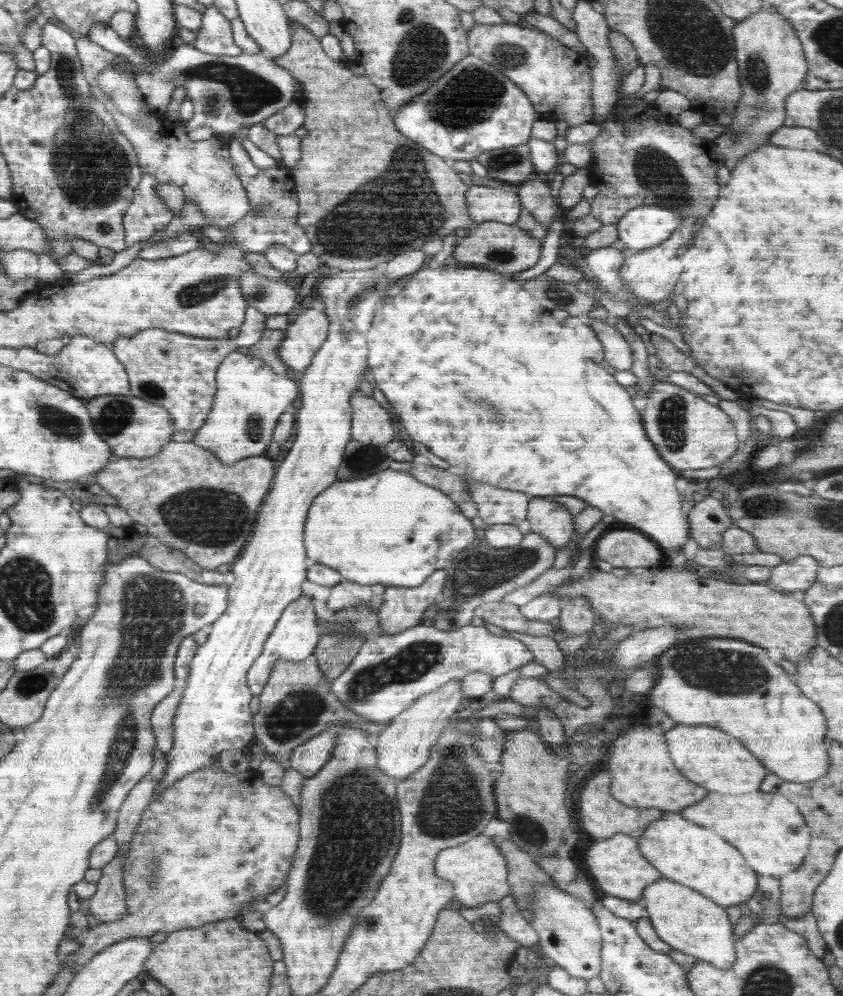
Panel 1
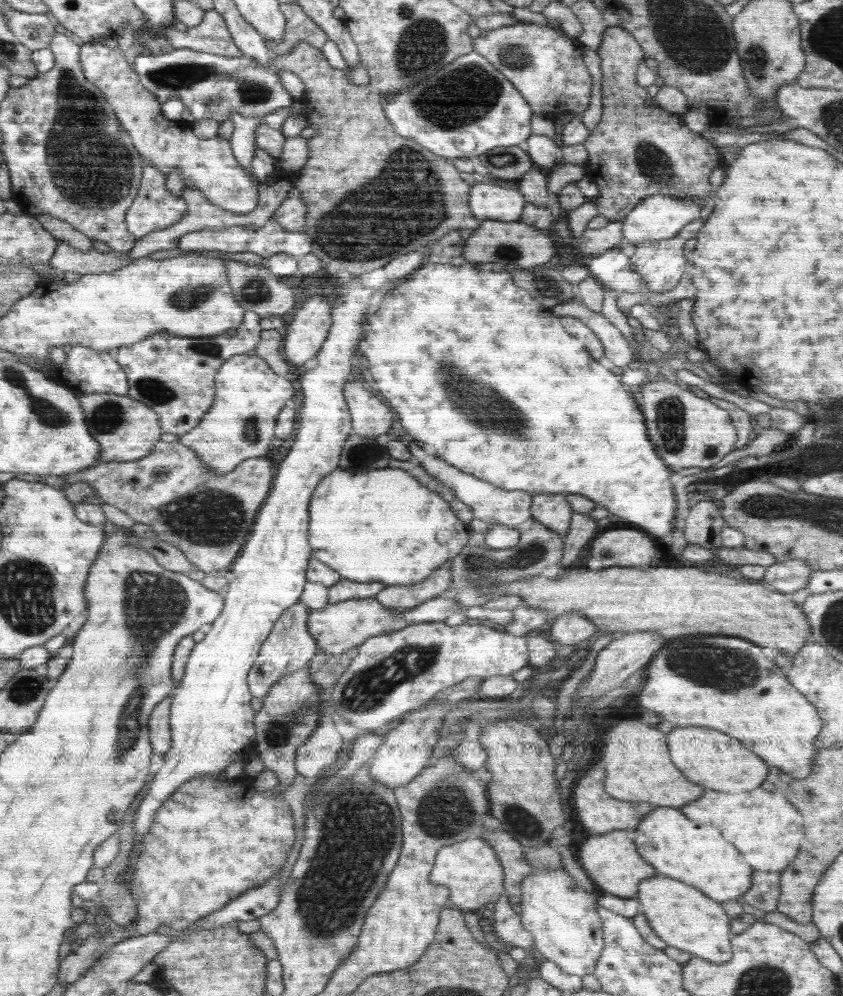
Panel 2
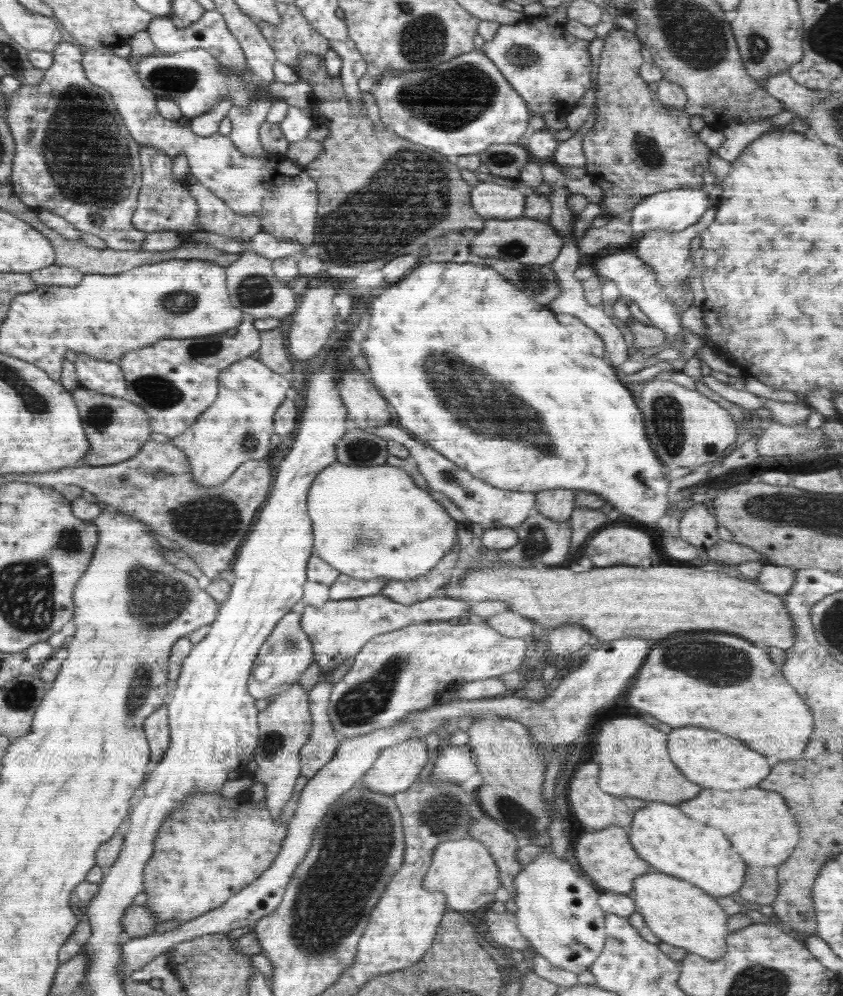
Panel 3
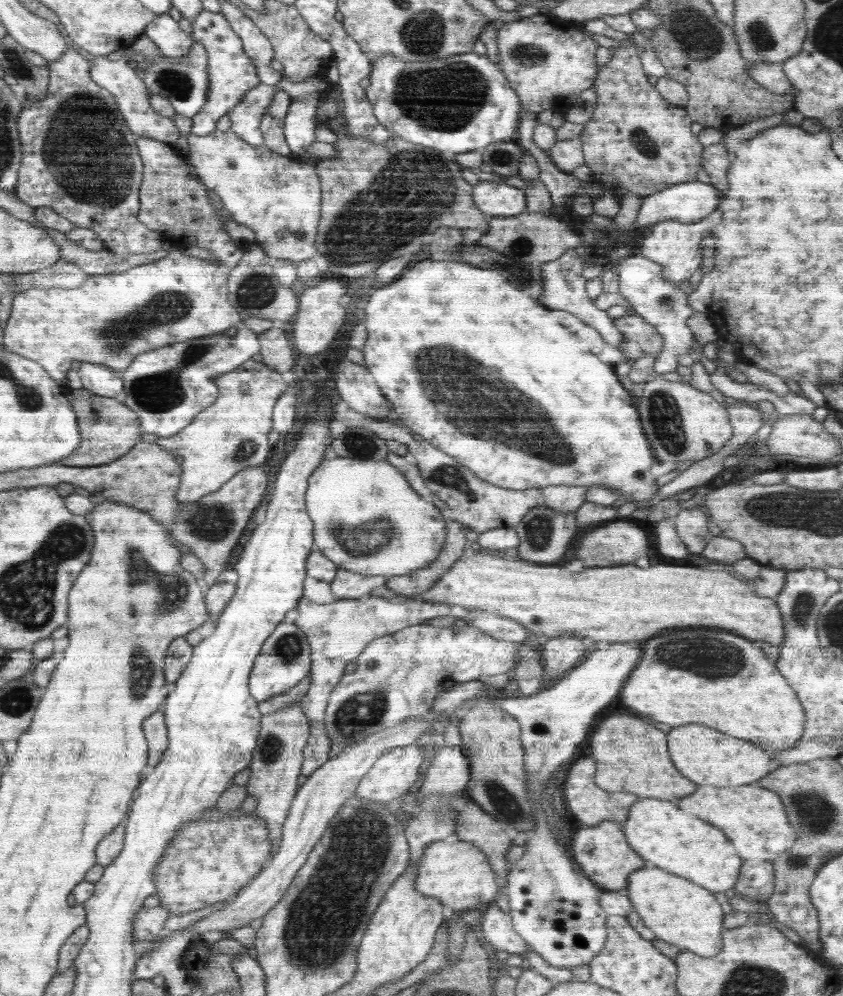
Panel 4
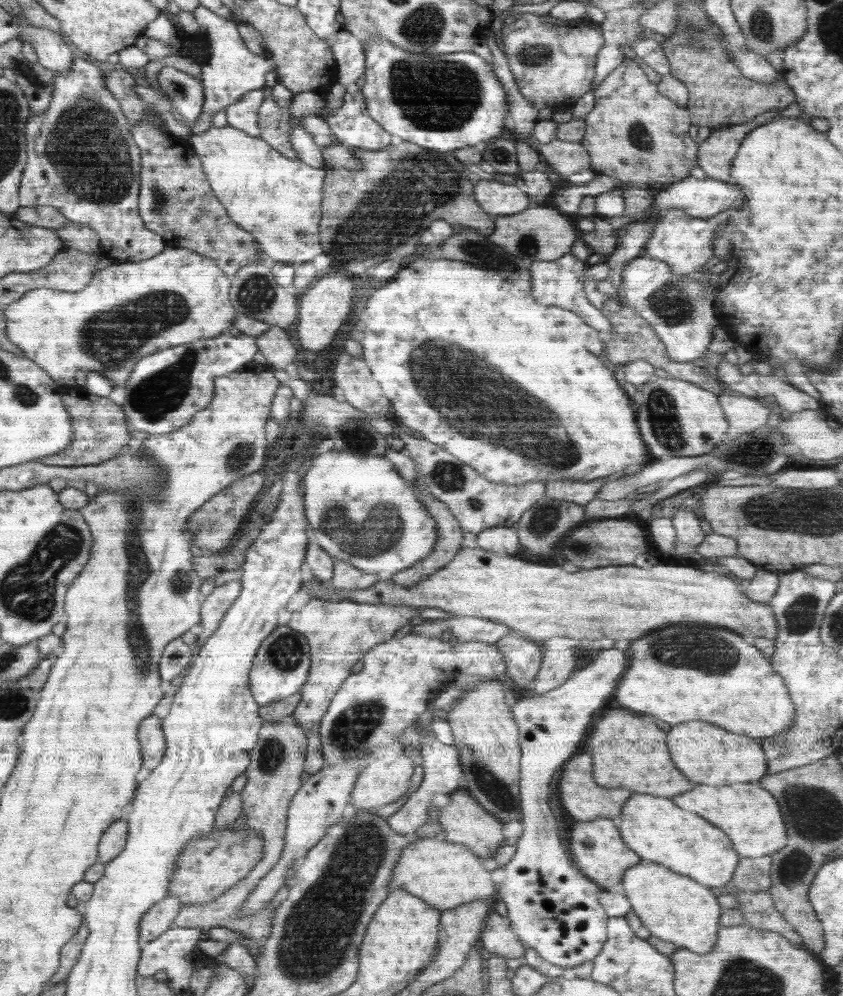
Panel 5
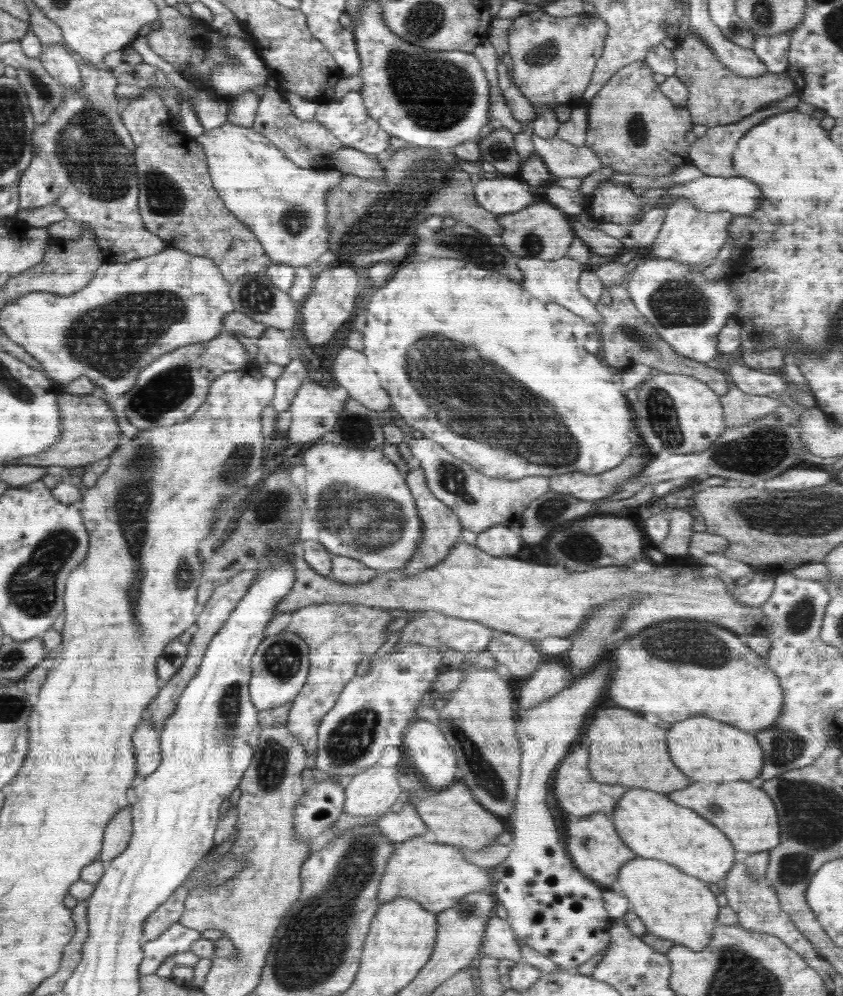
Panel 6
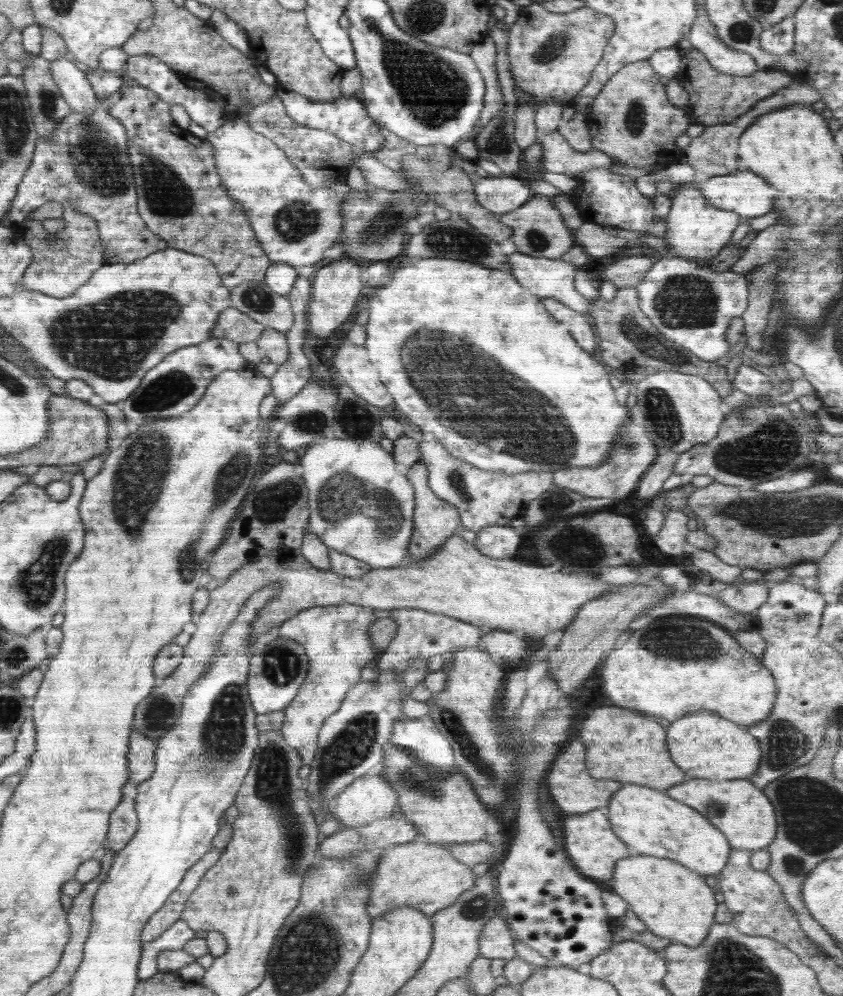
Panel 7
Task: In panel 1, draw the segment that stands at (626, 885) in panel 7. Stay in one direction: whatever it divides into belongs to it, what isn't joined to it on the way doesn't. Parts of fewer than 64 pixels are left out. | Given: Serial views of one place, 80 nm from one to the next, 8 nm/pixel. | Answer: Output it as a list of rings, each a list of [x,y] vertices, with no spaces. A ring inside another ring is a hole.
[[[660,878],[643,888],[640,902],[657,935],[672,949],[709,962],[719,969],[732,966],[736,958],[734,943],[739,937],[734,934],[726,908],[697,890],[667,878]]]

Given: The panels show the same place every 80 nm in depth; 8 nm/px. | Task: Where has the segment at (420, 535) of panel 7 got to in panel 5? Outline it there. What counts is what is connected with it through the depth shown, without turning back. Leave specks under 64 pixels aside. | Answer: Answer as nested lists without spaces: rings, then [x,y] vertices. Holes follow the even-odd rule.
[[[422,482],[416,483],[412,489],[417,493],[417,498],[424,504],[425,509],[429,510],[429,515],[436,521],[438,538],[428,557],[389,577],[390,580],[403,587],[417,585],[417,582],[424,580],[424,577],[433,575],[438,569],[448,565],[462,548],[461,542],[465,533],[449,506],[423,487]]]

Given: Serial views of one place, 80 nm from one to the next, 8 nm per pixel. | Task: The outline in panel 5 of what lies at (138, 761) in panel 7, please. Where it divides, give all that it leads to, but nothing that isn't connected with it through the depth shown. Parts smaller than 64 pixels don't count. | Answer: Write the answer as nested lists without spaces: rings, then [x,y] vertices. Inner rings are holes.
[[[150,714],[150,718],[146,717],[146,722],[142,722],[140,725],[140,740],[142,758],[146,758],[146,766],[142,766],[142,770],[147,775],[158,767],[165,754],[166,740],[164,739],[162,719],[154,714]]]

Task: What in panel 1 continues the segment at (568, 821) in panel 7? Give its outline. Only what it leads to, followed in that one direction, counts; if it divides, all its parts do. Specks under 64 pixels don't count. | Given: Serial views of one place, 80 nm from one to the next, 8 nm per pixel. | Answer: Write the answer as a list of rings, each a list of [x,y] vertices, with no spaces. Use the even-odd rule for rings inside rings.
[[[624,833],[592,839],[586,850],[586,868],[606,895],[631,901],[640,901],[643,888],[662,878],[662,874],[642,856],[638,839]]]

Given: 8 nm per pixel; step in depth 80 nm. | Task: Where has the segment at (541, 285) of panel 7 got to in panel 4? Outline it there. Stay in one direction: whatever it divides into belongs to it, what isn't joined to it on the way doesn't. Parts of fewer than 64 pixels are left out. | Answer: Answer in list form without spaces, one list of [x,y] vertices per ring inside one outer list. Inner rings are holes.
[[[570,248],[568,253],[562,254],[560,258],[553,262],[544,263],[542,266],[542,281],[544,282],[544,292],[539,296],[538,303],[547,309],[566,311],[576,316],[587,326],[595,328],[609,346],[617,348],[622,341],[621,332],[614,325],[613,319],[606,311],[598,309],[593,300],[587,295],[586,280],[581,273],[586,268],[583,258],[578,255],[576,248]]]

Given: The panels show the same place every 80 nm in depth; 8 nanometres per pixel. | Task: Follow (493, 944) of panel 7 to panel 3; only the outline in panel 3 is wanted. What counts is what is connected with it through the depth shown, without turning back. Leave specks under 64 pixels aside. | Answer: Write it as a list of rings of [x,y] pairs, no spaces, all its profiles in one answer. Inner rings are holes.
[[[494,900],[492,907],[486,912],[488,932],[499,947],[522,951],[531,944],[518,930],[516,915],[508,911],[504,905],[502,901]]]

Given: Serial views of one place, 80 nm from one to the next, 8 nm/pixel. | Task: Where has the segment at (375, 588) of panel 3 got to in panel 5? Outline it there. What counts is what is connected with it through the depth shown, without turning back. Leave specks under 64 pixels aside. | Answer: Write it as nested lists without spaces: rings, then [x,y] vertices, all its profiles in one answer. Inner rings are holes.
[[[338,559],[333,566],[333,578],[329,583],[332,589],[353,591],[368,589],[382,579],[382,574],[360,570],[349,562]]]

